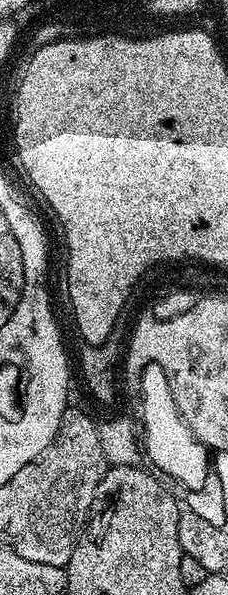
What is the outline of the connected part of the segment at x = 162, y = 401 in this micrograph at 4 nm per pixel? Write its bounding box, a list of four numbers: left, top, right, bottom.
[140,364,212,491]

